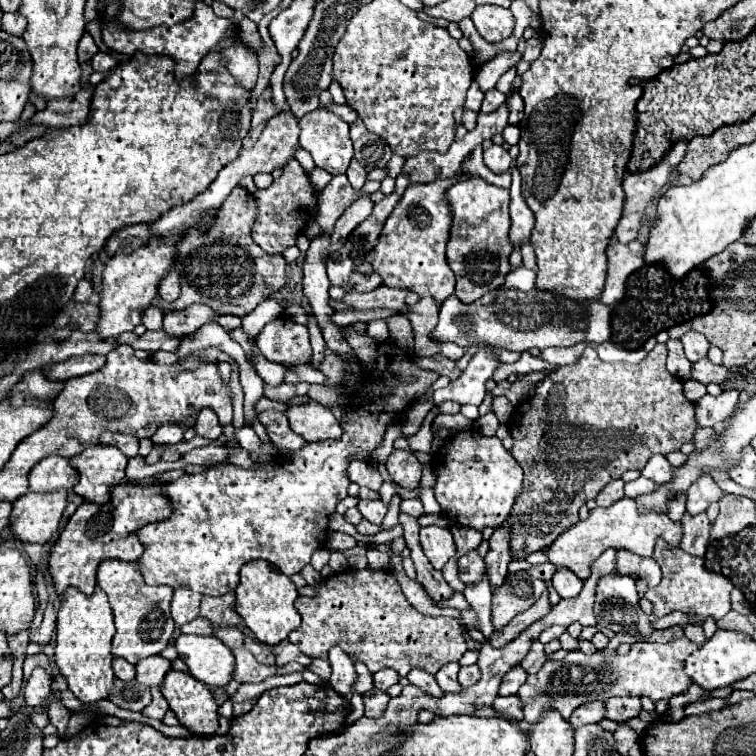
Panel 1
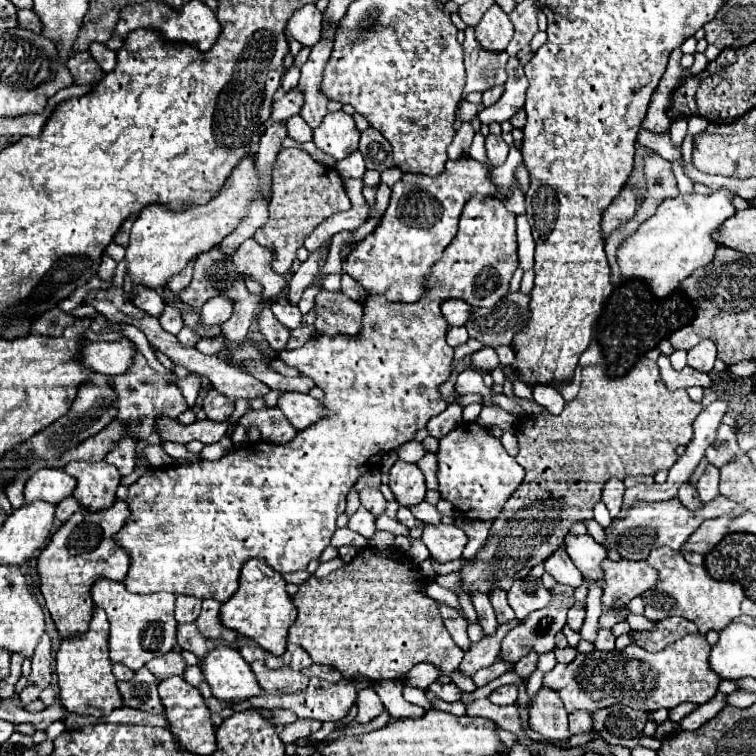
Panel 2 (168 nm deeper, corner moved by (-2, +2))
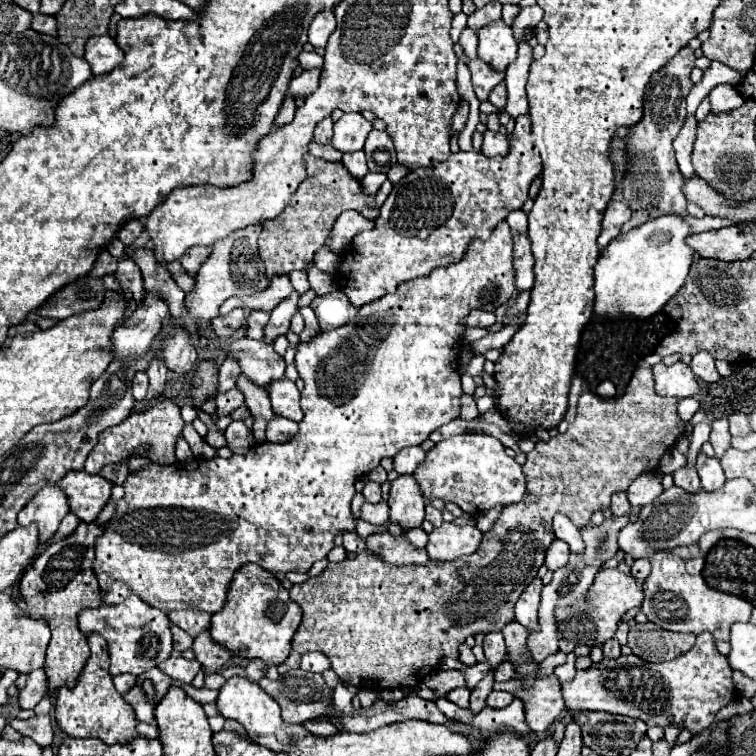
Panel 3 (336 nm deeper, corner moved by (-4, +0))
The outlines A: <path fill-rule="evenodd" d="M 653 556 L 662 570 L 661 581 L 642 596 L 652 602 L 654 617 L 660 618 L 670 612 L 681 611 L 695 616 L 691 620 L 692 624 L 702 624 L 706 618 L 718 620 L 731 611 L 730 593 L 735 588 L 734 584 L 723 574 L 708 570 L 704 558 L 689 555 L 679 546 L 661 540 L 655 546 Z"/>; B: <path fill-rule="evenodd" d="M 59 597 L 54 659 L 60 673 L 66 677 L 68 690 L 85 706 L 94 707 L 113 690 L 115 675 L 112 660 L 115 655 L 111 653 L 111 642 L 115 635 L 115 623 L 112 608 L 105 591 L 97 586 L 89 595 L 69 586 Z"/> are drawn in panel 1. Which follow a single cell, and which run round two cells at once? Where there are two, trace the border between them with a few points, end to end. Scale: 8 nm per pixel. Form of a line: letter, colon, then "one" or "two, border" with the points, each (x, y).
A: one
B: one

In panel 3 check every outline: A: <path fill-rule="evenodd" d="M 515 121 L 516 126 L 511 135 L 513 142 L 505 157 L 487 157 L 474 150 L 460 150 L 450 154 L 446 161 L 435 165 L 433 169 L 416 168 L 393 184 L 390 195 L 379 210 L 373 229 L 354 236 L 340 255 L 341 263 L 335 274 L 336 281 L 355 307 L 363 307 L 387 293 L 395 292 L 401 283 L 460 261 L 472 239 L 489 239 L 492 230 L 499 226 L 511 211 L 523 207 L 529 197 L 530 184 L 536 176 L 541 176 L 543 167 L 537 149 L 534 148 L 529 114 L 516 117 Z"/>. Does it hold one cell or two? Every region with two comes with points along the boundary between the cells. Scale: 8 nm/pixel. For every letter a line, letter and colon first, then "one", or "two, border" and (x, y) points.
A: one

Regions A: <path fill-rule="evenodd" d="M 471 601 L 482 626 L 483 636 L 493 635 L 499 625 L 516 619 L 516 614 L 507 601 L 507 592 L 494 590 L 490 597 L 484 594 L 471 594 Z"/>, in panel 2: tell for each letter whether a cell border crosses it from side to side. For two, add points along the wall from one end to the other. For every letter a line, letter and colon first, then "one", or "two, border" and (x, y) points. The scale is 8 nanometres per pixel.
A: two, border (489, 597), (495, 618), (499, 624)

